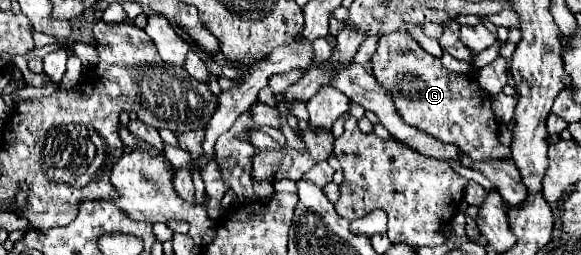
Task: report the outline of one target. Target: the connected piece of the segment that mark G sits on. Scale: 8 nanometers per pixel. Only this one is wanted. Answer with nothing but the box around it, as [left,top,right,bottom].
[371,30,511,162]

